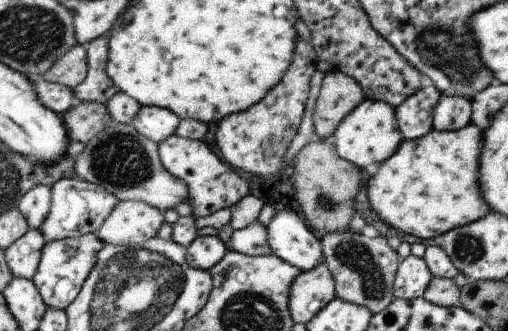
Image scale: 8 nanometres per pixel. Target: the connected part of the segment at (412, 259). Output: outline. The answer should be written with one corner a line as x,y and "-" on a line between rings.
409,255
399,262
393,278
393,298
414,300
421,298
431,275
425,261
413,255

